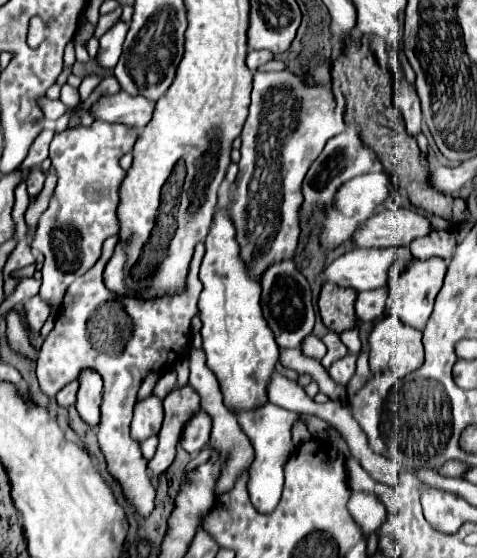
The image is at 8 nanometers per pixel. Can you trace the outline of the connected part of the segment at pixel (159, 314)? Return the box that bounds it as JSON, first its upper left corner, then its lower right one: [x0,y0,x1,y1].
[38,237,204,517]

